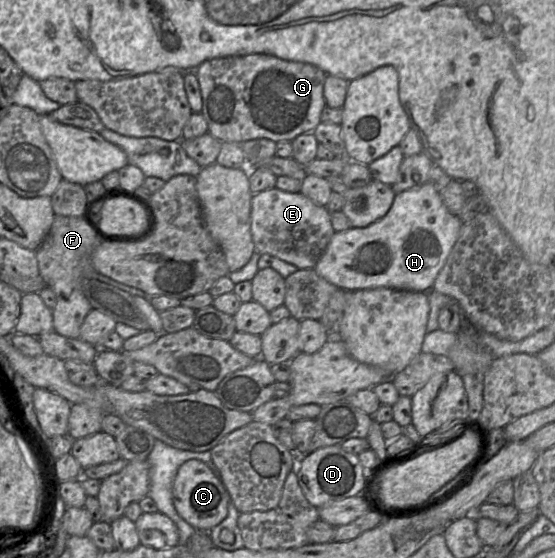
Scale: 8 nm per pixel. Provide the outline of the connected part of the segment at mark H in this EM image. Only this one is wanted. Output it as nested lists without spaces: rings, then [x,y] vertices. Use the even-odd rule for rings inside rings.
[[[425,182],[397,193],[388,213],[367,227],[335,232],[314,269],[319,276],[345,290],[386,287],[428,292],[456,243],[461,227],[461,220],[446,208],[440,192]]]

